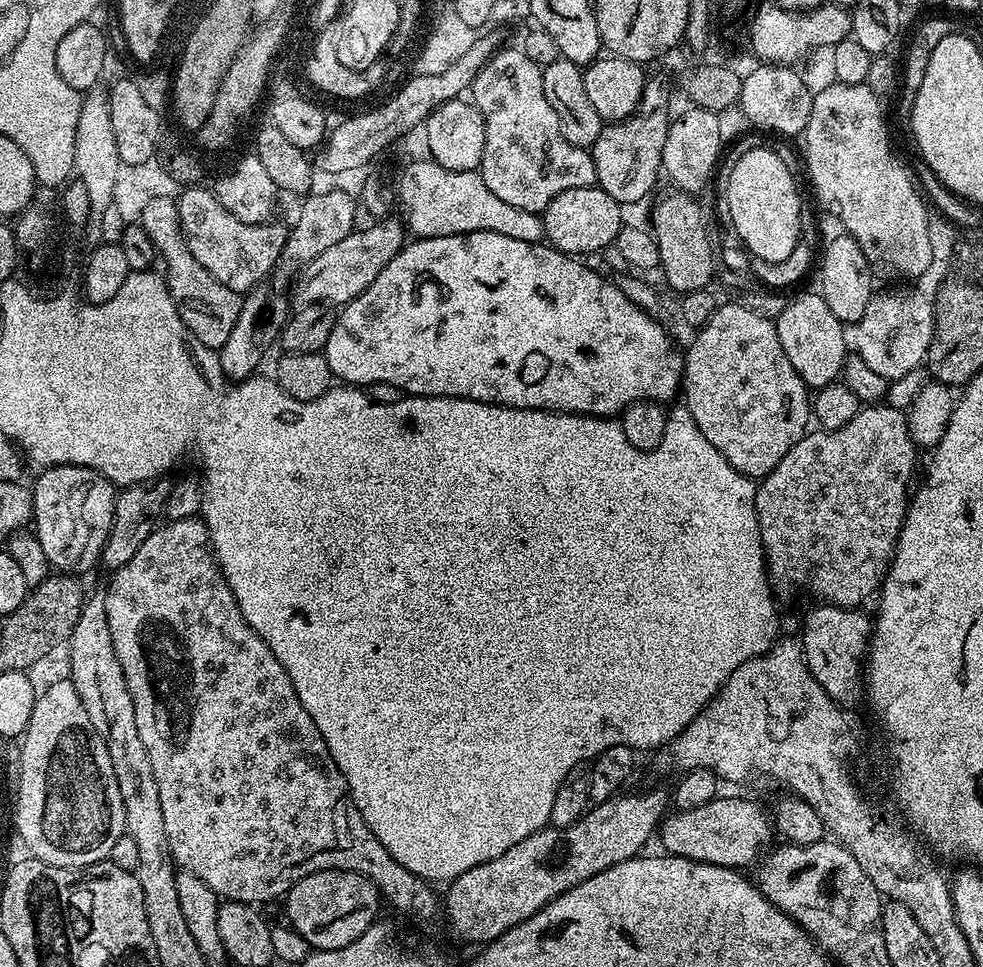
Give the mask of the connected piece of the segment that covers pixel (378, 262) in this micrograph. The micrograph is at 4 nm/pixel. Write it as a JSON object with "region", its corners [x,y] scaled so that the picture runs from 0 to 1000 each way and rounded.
{"region":[[[391,225],[386,230],[378,230],[375,236],[363,235],[348,250],[343,250],[341,254],[336,254],[333,259],[328,259],[323,267],[319,267],[304,278],[301,290],[301,314],[308,316],[311,314],[333,314],[335,316],[349,316],[355,314],[401,267],[407,262],[408,256],[413,251],[413,236],[406,226]]]}

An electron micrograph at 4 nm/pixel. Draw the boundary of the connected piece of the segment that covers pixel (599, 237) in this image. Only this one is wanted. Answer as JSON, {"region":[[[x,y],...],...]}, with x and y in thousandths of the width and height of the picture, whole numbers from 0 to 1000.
{"region":[[[589,194],[588,196],[576,196],[560,209],[551,220],[553,229],[553,248],[569,261],[576,261],[579,265],[593,266],[600,260],[614,261],[627,248],[631,240],[631,231],[634,230],[633,212],[621,201],[616,201],[609,194]]]}

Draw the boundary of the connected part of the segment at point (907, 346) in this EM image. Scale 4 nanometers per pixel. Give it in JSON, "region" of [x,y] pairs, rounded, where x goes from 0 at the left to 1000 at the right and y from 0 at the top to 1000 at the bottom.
{"region":[[[903,296],[900,302],[892,301],[881,316],[881,325],[869,337],[869,360],[897,391],[904,395],[925,387],[943,373],[944,359],[950,341],[950,314],[935,302],[932,296]]]}

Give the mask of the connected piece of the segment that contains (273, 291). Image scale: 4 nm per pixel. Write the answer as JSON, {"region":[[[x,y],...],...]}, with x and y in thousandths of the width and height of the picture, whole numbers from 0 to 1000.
{"region":[[[267,292],[251,303],[245,311],[242,331],[227,358],[222,362],[224,377],[234,393],[249,393],[257,388],[273,360],[284,351],[285,340],[295,326],[295,317],[287,301]]]}

